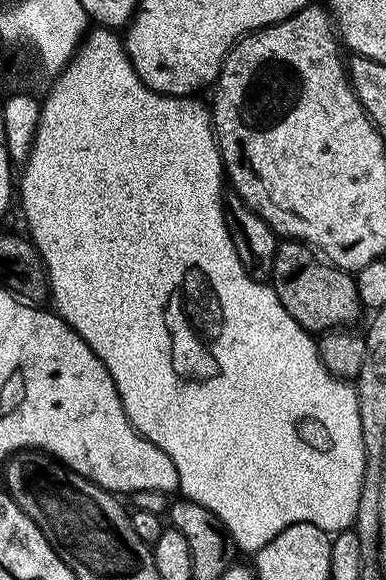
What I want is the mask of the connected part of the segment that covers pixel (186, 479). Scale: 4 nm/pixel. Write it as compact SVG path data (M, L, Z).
M95 25L93 28L87 29L82 41L78 44L78 51L70 57L70 62L65 68L58 71L53 82L54 87L47 92L46 98L43 97L41 99L39 124L36 128L34 142L31 144L30 155L28 155L24 161L24 165L21 167L23 168L22 183L19 186L17 183L16 194L17 197L18 194L22 197L22 214L26 217L27 228L30 229L28 231L28 237L34 243L34 247L40 252L40 256L46 265L46 274L50 277L49 301L51 303L54 302L55 307L53 306L53 309L56 311L58 317L63 318L80 335L84 340L84 344L88 344L88 348L92 348L92 352L96 352L96 356L102 361L104 368L108 368L108 372L116 384L116 392L124 404L124 412L128 416L130 423L137 428L138 433L143 438L148 439L152 444L156 444L156 448L164 451L172 460L172 464L176 464L181 493L186 493L183 495L189 501L200 504L204 508L208 508L208 512L220 516L222 527L230 535L235 547L239 551L258 551L264 548L282 529L288 528L289 525L300 524L301 522L314 524L317 528L322 528L327 532L351 529L354 524L354 517L358 511L358 505L360 504L360 492L362 491L362 481L364 480L364 472L366 471L364 436L360 436L358 391L349 381L338 378L335 374L330 374L328 368L324 368L324 364L318 355L317 341L312 337L311 331L305 330L300 324L296 324L296 320L292 320L292 316L288 316L284 304L280 304L280 296L276 296L273 285L255 278L250 271L244 268L244 264L240 264L240 256L236 256L236 248L232 244L228 214L224 209L224 194L222 198L222 182L224 186L222 153L218 151L218 140L214 133L212 114L208 109L207 103L205 106L204 103L197 102L197 97L194 96L157 94L155 90L145 86L140 80L140 76L132 68L130 56L124 49L123 39L113 29L107 29L102 25Z

